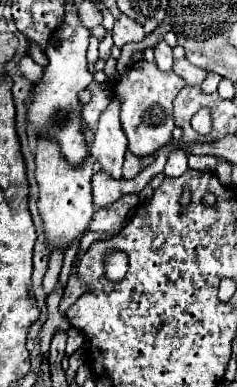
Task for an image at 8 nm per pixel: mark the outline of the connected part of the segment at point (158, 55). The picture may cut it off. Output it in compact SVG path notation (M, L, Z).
M161 40L161 42L153 48L153 52L155 52L155 64L159 66L159 70L169 72L169 70L173 68L173 56L171 56L171 48L167 46L167 42Z

